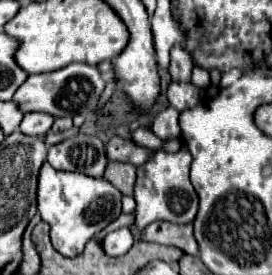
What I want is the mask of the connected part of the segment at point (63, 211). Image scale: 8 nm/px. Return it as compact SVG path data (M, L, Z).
M44 163L38 179L38 213L50 225L50 239L64 257L78 257L84 245L122 213L122 193L102 177L64 173Z

